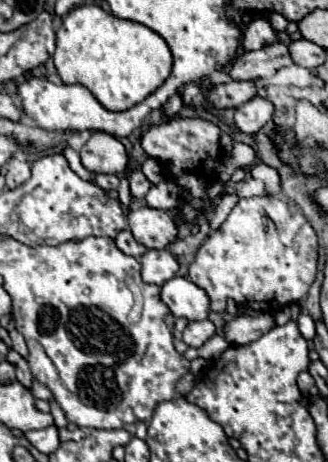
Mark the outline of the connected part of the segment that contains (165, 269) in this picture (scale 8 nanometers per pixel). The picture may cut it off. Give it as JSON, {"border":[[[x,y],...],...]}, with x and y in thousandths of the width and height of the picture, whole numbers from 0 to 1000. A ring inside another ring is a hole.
{"border":[[[451,541],[433,558],[433,606],[451,615],[500,615],[543,589],[543,567],[512,541]]]}

